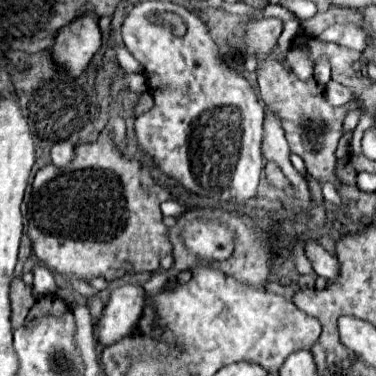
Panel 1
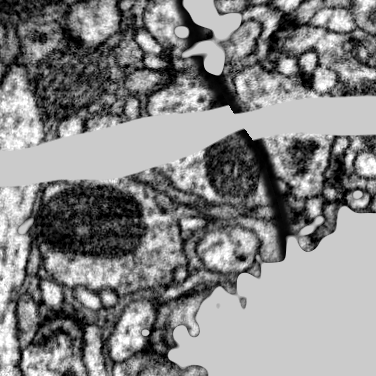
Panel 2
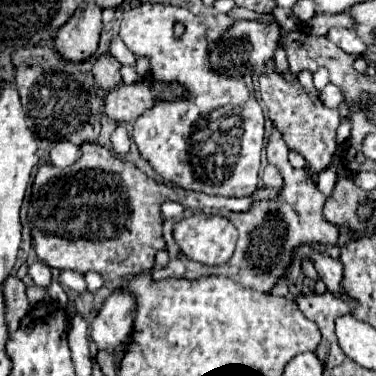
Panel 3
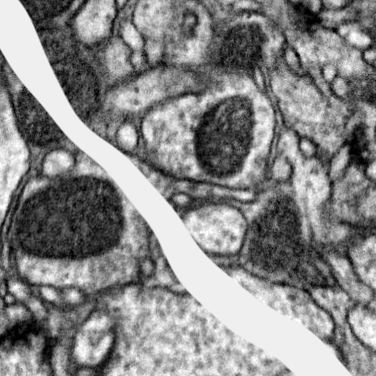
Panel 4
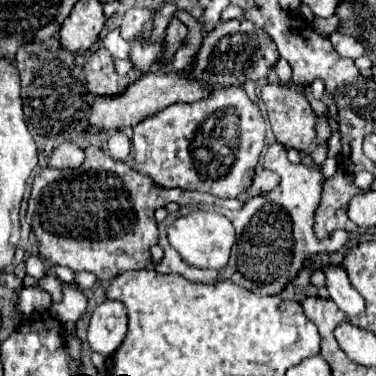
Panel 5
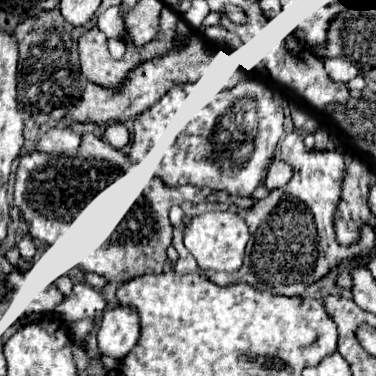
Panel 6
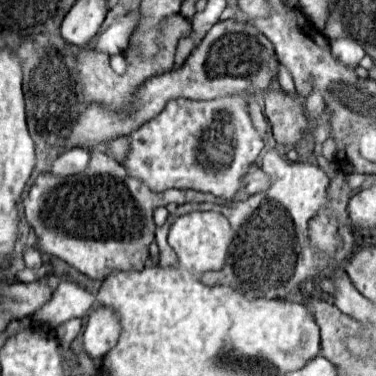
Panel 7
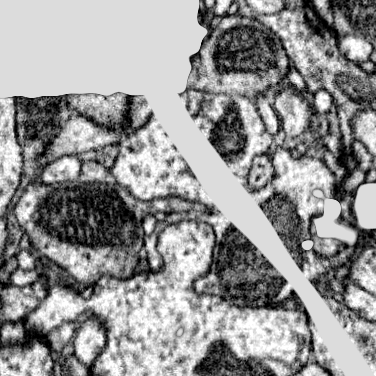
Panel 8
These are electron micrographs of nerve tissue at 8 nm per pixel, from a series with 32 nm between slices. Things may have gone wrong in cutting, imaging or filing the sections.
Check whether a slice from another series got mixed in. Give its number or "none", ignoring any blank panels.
none

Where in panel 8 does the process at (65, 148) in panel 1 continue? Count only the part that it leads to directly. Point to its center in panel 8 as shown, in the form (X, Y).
(60, 171)

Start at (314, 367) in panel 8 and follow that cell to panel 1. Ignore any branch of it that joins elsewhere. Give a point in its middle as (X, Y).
(298, 372)

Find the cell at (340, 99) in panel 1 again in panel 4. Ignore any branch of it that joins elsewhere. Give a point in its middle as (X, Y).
(341, 87)

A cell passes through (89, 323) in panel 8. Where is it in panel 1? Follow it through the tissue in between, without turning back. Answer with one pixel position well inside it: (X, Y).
(127, 304)

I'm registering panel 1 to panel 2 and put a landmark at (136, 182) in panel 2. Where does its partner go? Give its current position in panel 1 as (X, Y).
(123, 160)

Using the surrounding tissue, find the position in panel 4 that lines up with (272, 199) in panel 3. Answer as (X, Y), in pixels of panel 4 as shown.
(281, 190)

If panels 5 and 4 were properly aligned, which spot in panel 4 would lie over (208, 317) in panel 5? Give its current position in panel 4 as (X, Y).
(193, 331)

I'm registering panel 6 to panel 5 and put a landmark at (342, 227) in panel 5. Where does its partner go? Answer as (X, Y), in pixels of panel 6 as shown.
(366, 223)

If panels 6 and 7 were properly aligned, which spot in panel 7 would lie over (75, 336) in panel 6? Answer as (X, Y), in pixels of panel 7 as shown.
(65, 338)

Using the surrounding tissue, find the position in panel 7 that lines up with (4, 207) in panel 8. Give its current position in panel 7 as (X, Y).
(12, 201)

